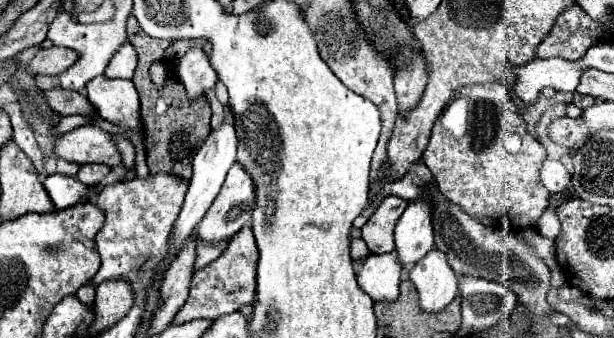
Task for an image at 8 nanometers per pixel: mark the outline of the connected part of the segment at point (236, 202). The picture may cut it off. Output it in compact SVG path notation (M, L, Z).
M236 162L228 176L226 176L226 182L220 190L220 194L216 196L216 200L212 202L212 206L208 208L208 212L204 214L204 218L200 220L200 224L196 224L196 228L192 230L192 234L206 242L206 244L222 244L222 242L228 242L246 222L250 222L250 216L252 216L252 208L256 206L256 196L254 196L254 182L252 178L242 170L242 166Z

